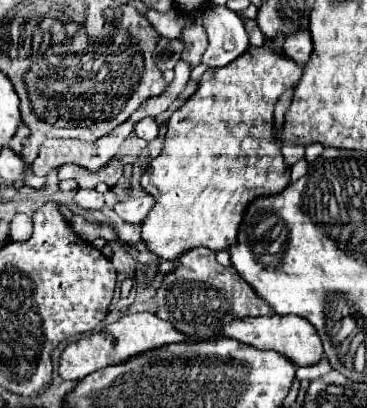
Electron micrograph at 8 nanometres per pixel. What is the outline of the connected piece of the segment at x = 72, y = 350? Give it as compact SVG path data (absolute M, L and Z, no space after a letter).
M151 312L129 314L129 316L123 316L121 320L105 326L101 332L95 332L77 342L71 342L61 354L59 376L63 380L83 380L87 374L93 374L105 366L121 364L131 356L143 354L147 350L153 350L153 348L159 348L159 346L165 346L171 342L185 342L185 336L181 332L177 332L169 322L157 318Z

